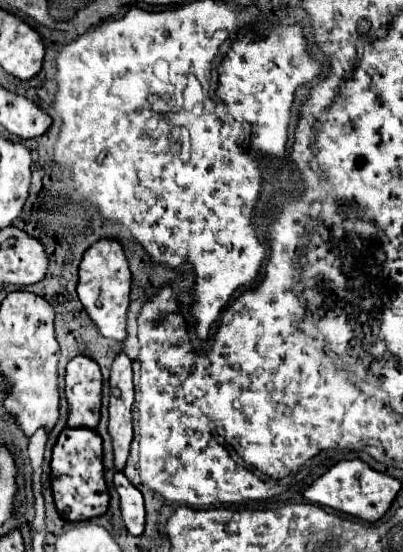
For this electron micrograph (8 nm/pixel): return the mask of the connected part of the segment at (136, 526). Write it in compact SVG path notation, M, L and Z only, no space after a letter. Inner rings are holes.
M123 472L115 474L115 488L121 496L121 514L125 520L127 530L133 536L139 536L145 528L145 508L143 508L143 496L141 492L125 478Z

